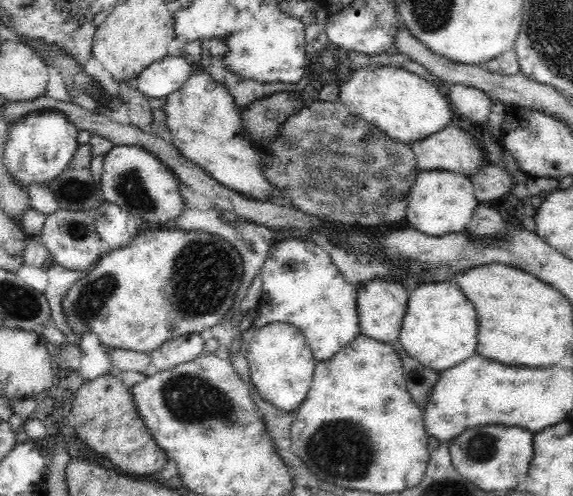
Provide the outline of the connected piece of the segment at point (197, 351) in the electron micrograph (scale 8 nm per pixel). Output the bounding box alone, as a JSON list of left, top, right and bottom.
[150,334,203,372]

